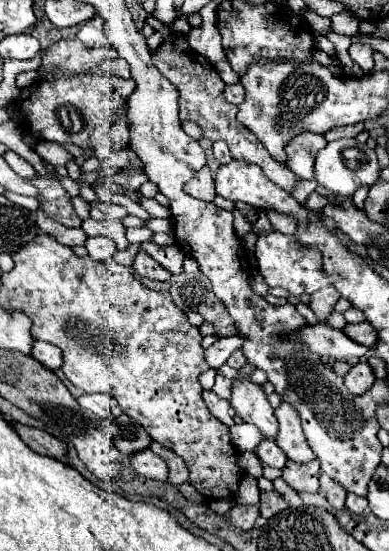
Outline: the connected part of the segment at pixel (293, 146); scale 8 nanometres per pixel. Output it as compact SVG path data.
M302 132L302 134L294 136L294 140L290 140L284 146L290 170L294 174L298 174L300 178L304 178L304 180L312 180L314 178L314 158L316 158L316 152L320 148L324 148L326 144L328 142L320 134Z

